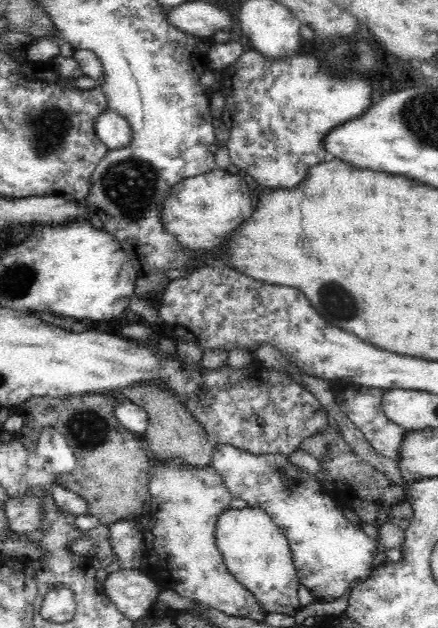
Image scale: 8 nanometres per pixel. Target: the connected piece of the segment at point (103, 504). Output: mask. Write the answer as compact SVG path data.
M86 394L82 399L78 399L78 396L68 398L37 396L29 398L16 407L16 413L23 419L22 428L17 435L28 451L34 449L41 431L49 427L56 428L67 438L75 453L77 464L69 474L60 476L57 483L85 499L88 504L87 513L98 517L100 523L104 525L119 519L138 520L142 514L153 511L155 506L148 491L150 459L136 434L118 422L114 413L117 401L115 395L108 394Z

